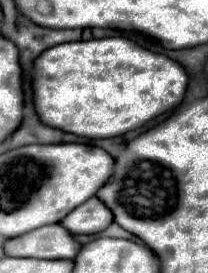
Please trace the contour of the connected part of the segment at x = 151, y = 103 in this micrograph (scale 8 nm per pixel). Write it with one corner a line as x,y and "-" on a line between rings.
126,37
54,45
34,59
32,93
40,121
88,139
118,137
176,107
186,91
184,69
166,55
142,49

